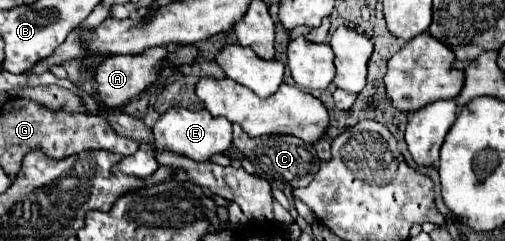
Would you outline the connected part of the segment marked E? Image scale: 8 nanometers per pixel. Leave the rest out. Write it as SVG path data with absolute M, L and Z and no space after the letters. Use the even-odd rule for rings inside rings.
M173 107L165 115L159 117L159 121L153 127L155 135L155 147L185 153L185 157L193 161L207 161L211 155L227 153L233 147L233 125L225 117L213 117L209 111L189 111Z

